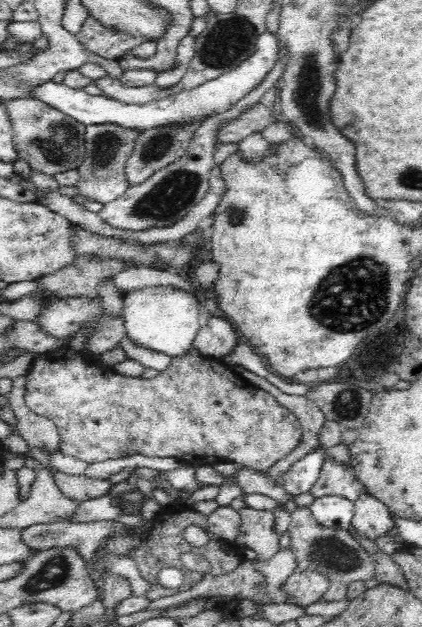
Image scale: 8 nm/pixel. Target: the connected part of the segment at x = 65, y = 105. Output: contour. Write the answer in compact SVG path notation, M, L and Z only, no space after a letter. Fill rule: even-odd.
M266 31L258 37L256 51L246 61L243 61L236 69L227 71L216 79L208 81L190 91L172 95L145 104L126 103L108 99L100 95L88 95L84 90L66 87L58 81L44 83L33 90L33 98L44 100L44 103L59 109L67 116L73 117L84 125L102 125L104 123L115 123L126 129L135 129L144 133L152 127L164 127L164 125L192 125L194 121L220 115L228 111L230 105L236 105L240 99L244 99L249 92L252 92L262 81L265 75L272 71L272 67L278 61L278 39L277 34Z

